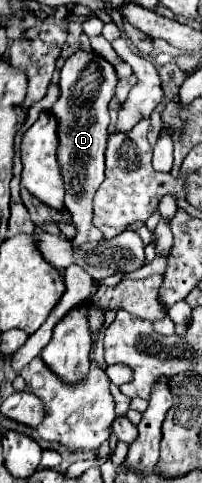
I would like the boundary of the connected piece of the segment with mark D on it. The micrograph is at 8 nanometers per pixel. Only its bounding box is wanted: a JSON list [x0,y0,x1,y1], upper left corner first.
[51,51,117,245]

